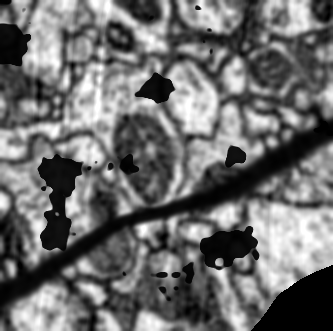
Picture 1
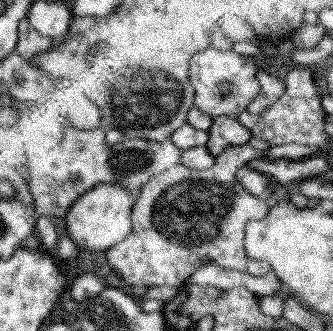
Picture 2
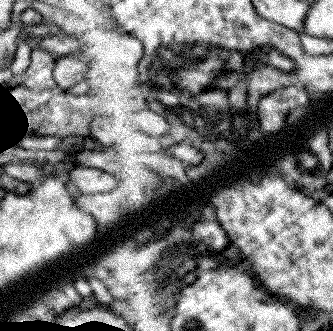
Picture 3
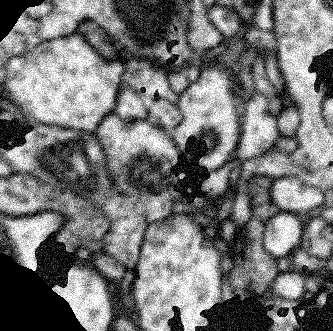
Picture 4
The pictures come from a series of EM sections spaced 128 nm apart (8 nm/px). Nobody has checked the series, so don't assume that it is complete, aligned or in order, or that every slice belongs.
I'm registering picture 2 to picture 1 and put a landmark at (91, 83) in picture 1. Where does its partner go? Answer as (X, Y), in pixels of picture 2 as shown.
(42, 145)

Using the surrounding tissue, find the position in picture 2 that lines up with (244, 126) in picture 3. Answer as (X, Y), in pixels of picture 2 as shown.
(99, 127)

